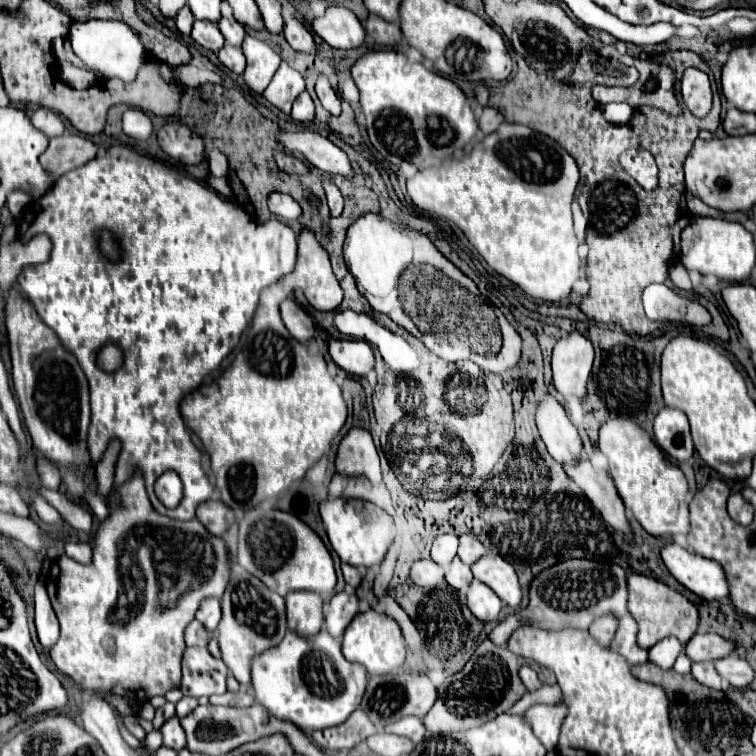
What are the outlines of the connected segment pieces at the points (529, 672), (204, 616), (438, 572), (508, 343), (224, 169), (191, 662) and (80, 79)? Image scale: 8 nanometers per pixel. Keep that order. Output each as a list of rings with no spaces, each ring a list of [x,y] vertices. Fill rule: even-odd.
[[[522,666],[520,676],[522,676],[522,680],[524,680],[524,684],[526,684],[528,690],[536,690],[536,688],[542,686],[540,680],[538,680],[538,676],[536,676],[536,672],[530,666]]]
[[[206,598],[202,600],[198,612],[196,612],[196,620],[200,624],[204,624],[208,630],[216,630],[218,622],[220,622],[222,610],[220,610],[220,600],[218,598]]]
[[[418,560],[414,562],[412,570],[410,570],[410,578],[424,588],[442,588],[444,582],[444,570],[434,562],[434,560]]]
[[[498,316],[498,326],[502,328],[502,352],[498,352],[498,356],[490,356],[490,368],[486,360],[486,370],[490,372],[502,372],[514,368],[520,360],[520,350],[522,350],[522,338],[508,324],[504,316]]]
[[[208,152],[208,162],[210,162],[210,174],[224,178],[228,174],[228,160],[222,158],[220,152]]]
[[[188,646],[182,656],[182,684],[184,696],[212,696],[226,692],[228,668],[222,660],[216,660],[208,648]]]
[[[62,64],[62,78],[66,84],[70,84],[72,88],[90,88],[94,86],[96,78],[92,72],[88,70],[82,70],[82,68],[76,68],[72,64]]]

